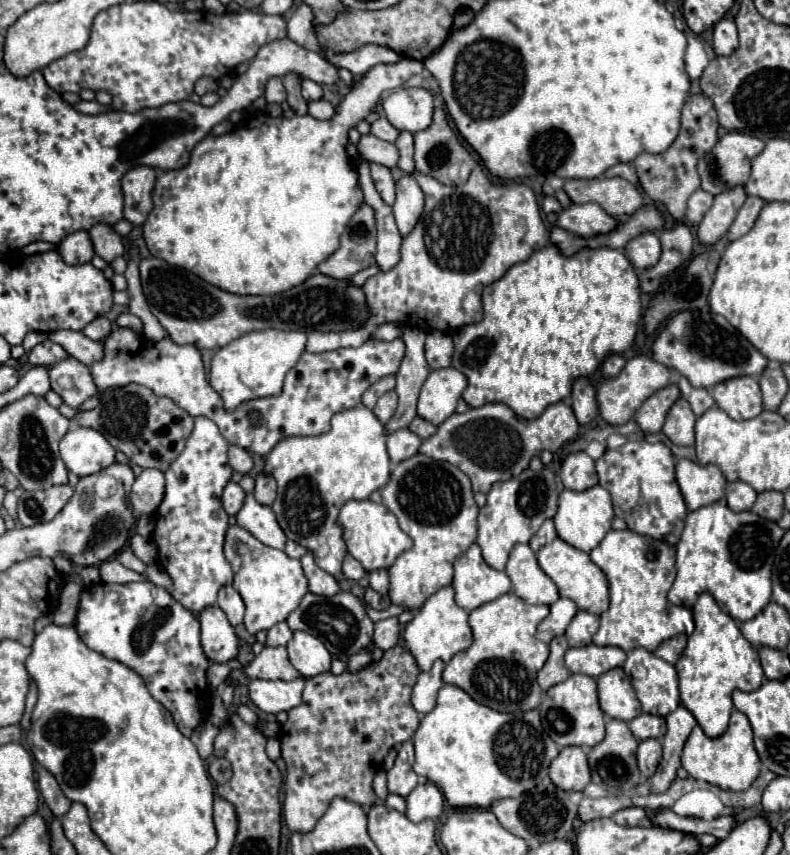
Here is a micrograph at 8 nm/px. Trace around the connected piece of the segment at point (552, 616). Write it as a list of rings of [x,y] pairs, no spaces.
[[[559,597],[551,605],[551,613],[539,623],[537,639],[541,639],[543,643],[549,643],[553,637],[565,635],[565,629],[571,623],[571,619],[575,617],[575,613],[577,613],[577,605],[571,599]]]

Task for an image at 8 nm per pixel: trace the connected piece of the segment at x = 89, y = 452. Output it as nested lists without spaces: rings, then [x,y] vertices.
[[[75,427],[61,439],[61,459],[71,473],[77,477],[87,477],[113,465],[115,449],[99,431]]]

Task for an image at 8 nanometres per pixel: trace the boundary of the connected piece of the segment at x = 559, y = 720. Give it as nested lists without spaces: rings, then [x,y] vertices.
[[[571,675],[567,681],[553,685],[547,691],[545,701],[539,707],[541,723],[545,733],[557,743],[557,747],[593,747],[605,737],[605,715],[599,709],[597,701],[597,683],[589,675]]]

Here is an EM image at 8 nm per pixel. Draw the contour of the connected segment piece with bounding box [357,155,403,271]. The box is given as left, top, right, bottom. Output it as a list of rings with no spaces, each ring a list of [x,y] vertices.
[[[357,155],[357,169],[359,169],[359,181],[361,189],[365,193],[365,201],[375,209],[377,215],[377,265],[381,271],[389,271],[399,263],[399,249],[401,249],[401,233],[393,219],[393,209],[377,195],[377,189],[373,187],[373,179],[369,175],[369,161]]]

